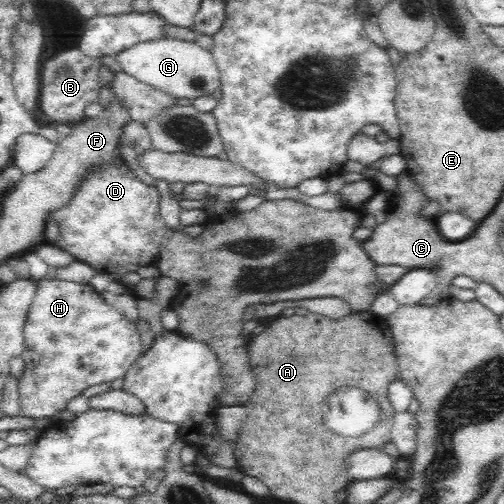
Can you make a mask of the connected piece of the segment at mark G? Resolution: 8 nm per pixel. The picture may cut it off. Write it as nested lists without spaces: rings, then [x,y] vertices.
[[[162,37],[135,44],[118,52],[115,58],[122,66],[122,72],[165,92],[175,100],[201,98],[221,89],[220,70],[213,54],[196,42]]]

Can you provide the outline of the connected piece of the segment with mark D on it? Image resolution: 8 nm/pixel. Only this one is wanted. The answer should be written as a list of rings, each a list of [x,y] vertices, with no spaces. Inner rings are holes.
[[[121,156],[88,171],[79,182],[79,187],[75,188],[68,204],[52,212],[50,219],[60,229],[54,243],[56,246],[72,254],[75,259],[88,263],[99,273],[112,274],[116,278],[122,278],[128,272],[136,272],[142,266],[150,266],[160,252],[161,240],[168,229],[160,215],[158,189],[154,185],[146,185],[136,177]]]

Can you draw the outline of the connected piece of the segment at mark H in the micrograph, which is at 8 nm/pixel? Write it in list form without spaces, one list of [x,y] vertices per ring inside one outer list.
[[[54,278],[40,279],[36,283],[36,286],[36,292],[33,296],[32,304],[23,326],[24,346],[26,347],[26,350],[24,350],[24,354],[21,356],[24,361],[24,370],[21,372],[18,379],[20,403],[19,414],[30,418],[53,418],[56,412],[66,409],[66,404],[68,404],[74,396],[80,395],[85,388],[102,382],[112,382],[112,380],[124,376],[124,374],[128,372],[128,368],[130,368],[134,362],[138,361],[142,355],[142,341],[136,330],[136,323],[132,323],[132,321],[126,319],[126,317],[116,310],[116,308],[106,303],[106,301],[100,296],[100,293],[91,285]]]

